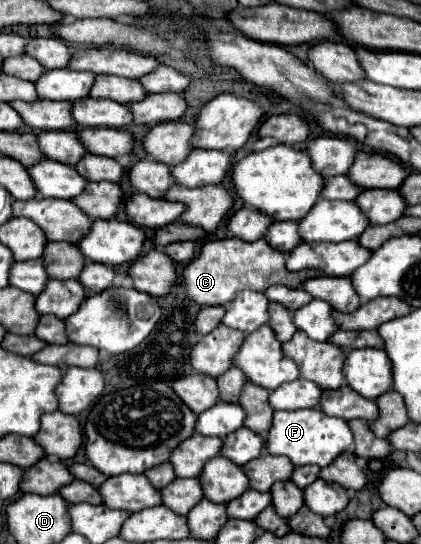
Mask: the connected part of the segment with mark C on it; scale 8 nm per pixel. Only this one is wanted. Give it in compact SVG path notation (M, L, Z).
M235 238L225 240L209 240L201 246L199 256L195 256L183 268L183 286L189 300L199 306L225 306L231 296L241 290L263 292L273 284L283 284L287 288L297 288L303 282L299 272L287 272L285 254L267 246L265 240L243 242Z

